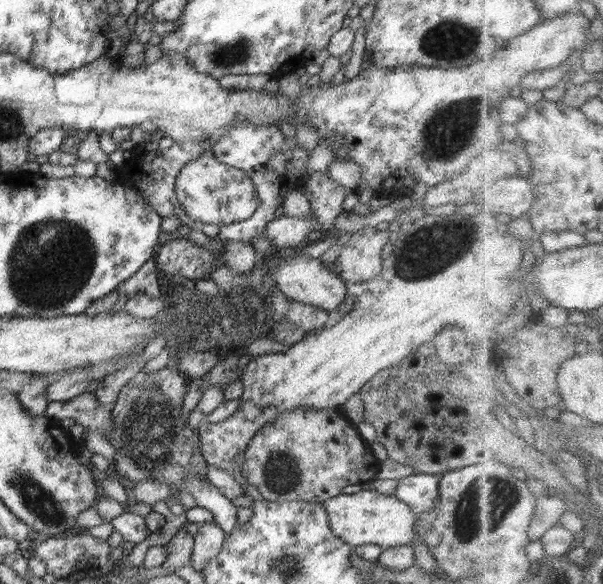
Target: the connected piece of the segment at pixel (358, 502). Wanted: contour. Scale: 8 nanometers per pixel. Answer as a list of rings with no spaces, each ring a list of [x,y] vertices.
[[[362,489],[354,494],[340,494],[323,501],[328,525],[337,537],[353,546],[376,544],[383,549],[396,546],[412,546],[417,542],[415,524],[417,513],[394,494],[384,495]]]

